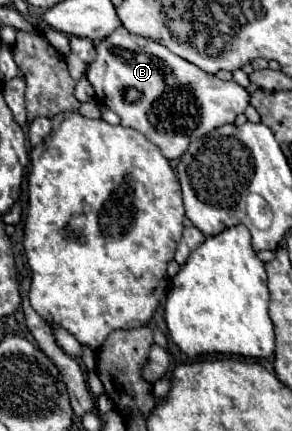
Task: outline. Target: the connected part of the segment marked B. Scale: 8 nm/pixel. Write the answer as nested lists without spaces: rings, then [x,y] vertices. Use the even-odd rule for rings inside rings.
[[[118,27],[114,33],[104,37],[96,45],[96,61],[90,65],[88,79],[96,91],[98,103],[110,107],[124,127],[140,131],[146,139],[150,139],[154,145],[160,147],[162,155],[166,159],[178,159],[182,153],[186,153],[190,141],[226,125],[234,123],[238,113],[244,113],[246,105],[250,103],[250,93],[240,87],[236,81],[222,81],[212,73],[204,73],[194,63],[178,57],[164,45],[144,39],[138,35],[128,33],[124,27]]]

